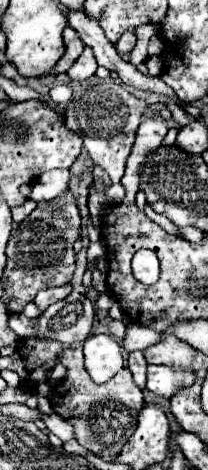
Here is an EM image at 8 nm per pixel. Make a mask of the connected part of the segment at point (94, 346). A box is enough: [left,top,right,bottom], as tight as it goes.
[84,334,124,384]

